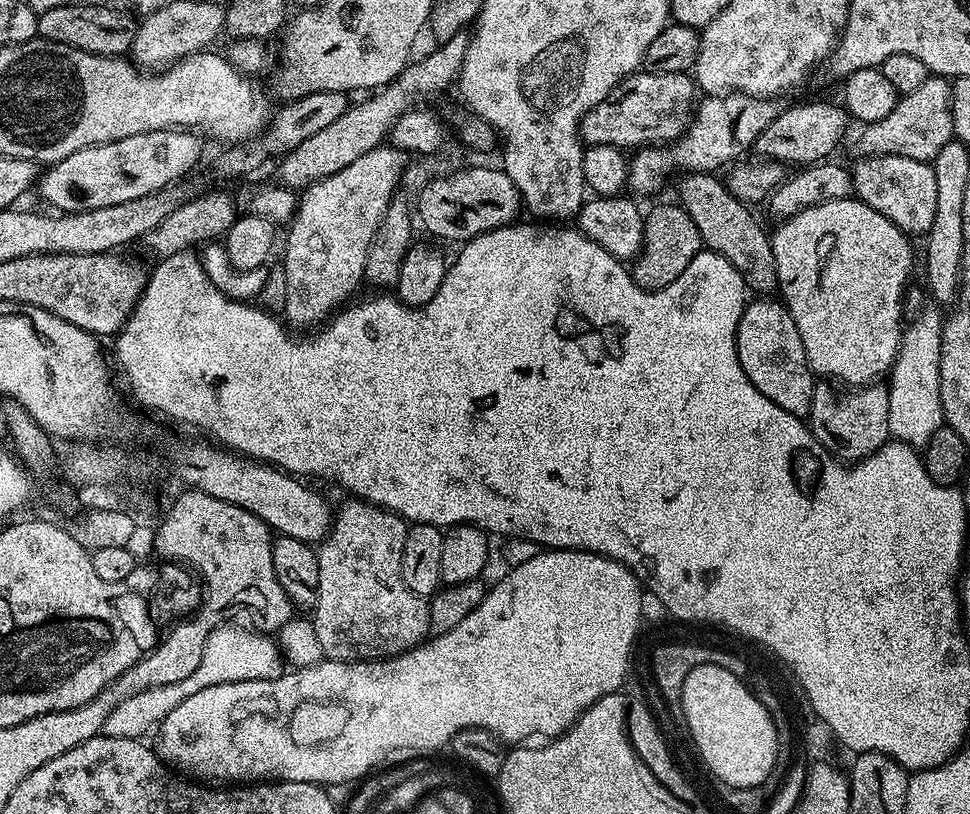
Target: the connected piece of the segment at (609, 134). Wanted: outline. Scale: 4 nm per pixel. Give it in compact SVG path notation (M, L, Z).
M637 71L620 81L605 100L585 114L580 122L580 139L588 146L609 144L621 150L667 145L679 140L692 123L697 96L698 89L691 75Z

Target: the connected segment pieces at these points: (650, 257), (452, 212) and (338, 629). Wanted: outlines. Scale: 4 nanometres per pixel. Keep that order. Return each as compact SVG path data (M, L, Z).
M679 203L660 204L644 218L644 247L639 256L631 261L630 271L634 282L640 288L655 290L670 286L690 262L702 251L702 241L694 218Z
M464 168L461 172L452 172L449 176L440 176L437 180L432 180L420 192L420 197L415 197L414 212L424 223L424 228L432 236L437 236L440 240L460 240L467 242L486 234L495 228L505 228L513 223L516 216L522 212L522 197L514 182L509 178L507 171L496 168Z
M348 498L340 512L338 508L332 527L318 548L318 590L314 611L310 616L327 659L349 662L385 660L388 656L397 656L424 643L430 632L429 601L425 597L415 596L402 578L402 550L406 546L408 530L409 525L402 517L367 500Z

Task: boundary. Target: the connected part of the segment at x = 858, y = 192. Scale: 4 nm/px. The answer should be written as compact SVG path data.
M865 156L857 161L850 168L855 199L890 218L890 222L909 237L923 237L930 226L934 226L934 210L938 210L938 182L931 163L897 156Z

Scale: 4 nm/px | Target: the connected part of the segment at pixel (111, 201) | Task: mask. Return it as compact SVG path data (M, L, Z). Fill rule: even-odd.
M154 130L142 134L130 134L130 138L108 140L105 144L95 144L78 150L56 164L47 165L38 180L40 196L49 204L49 209L60 214L85 212L102 206L118 206L118 202L130 202L130 198L142 198L151 192L161 192L163 188L175 185L200 160L201 137L191 130Z

